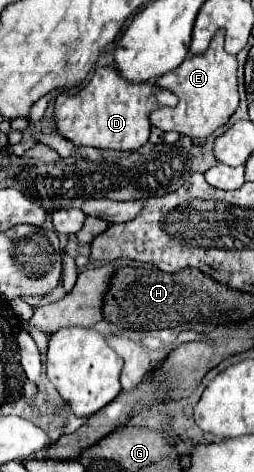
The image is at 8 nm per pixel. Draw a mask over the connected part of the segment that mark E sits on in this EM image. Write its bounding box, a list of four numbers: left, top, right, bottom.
[150,29,238,137]

